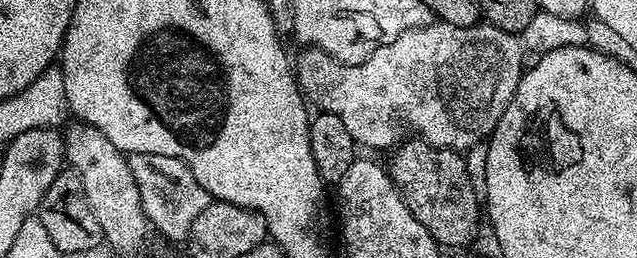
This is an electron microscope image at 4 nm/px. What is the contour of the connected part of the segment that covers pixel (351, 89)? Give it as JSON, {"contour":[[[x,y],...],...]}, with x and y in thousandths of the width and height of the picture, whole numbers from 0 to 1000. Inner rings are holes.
{"contour":[[[680,85],[670,93],[666,109],[645,109],[641,124],[630,124],[617,171],[595,174],[587,194],[587,209],[581,209],[576,233],[570,233],[567,248],[538,248],[524,225],[518,225],[518,209],[512,209],[502,186],[479,182],[476,190],[477,205],[468,225],[463,221],[462,233],[465,322],[469,326],[473,357],[477,360],[479,391],[491,422],[516,434],[518,442],[531,442],[531,457],[537,457],[538,481],[543,484],[543,504],[549,504],[549,535],[556,535],[567,578],[609,570],[609,578],[614,578],[617,566],[630,554],[631,531],[636,523],[636,516],[633,519],[634,496],[642,496],[647,508],[642,516],[651,519],[658,539],[672,547],[680,574],[733,581],[772,523],[788,457],[788,442],[794,426],[794,411],[801,411],[801,395],[807,380],[807,349],[813,349],[813,318],[826,275],[823,186],[816,174],[816,151],[815,136],[794,116],[782,116],[774,93],[765,85],[732,101],[730,109],[725,101],[706,101],[695,85]]]}

